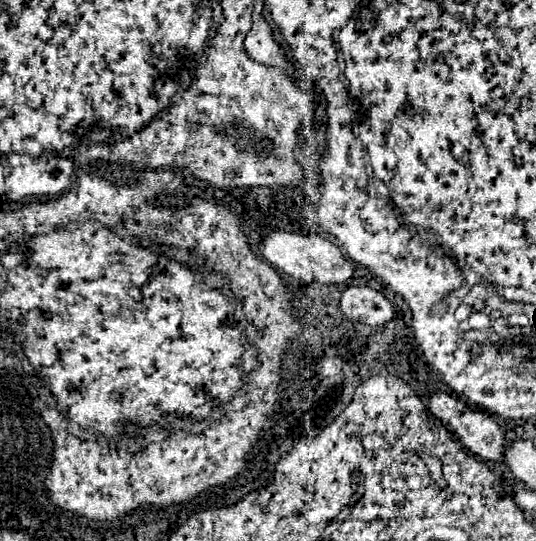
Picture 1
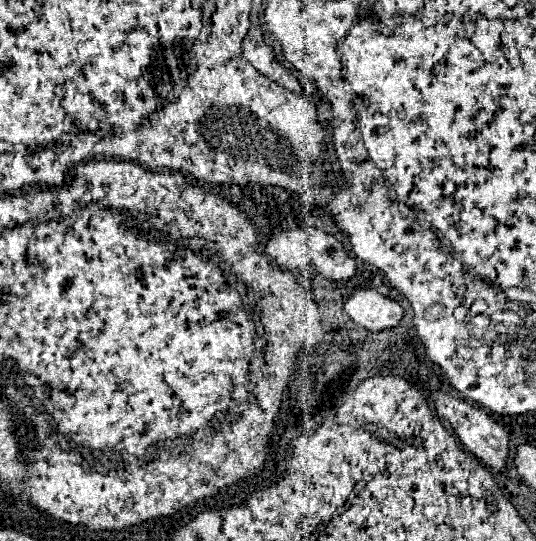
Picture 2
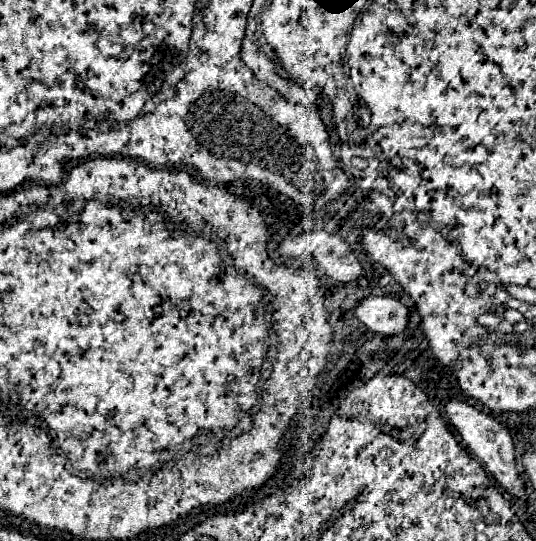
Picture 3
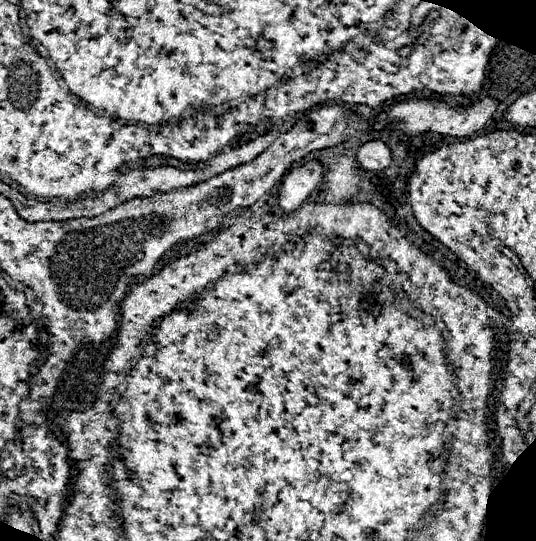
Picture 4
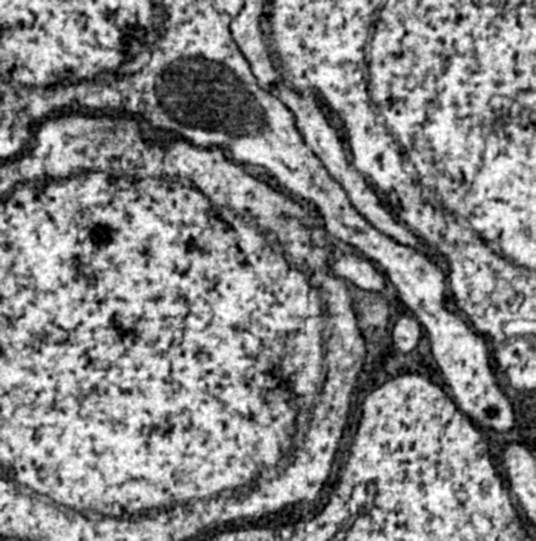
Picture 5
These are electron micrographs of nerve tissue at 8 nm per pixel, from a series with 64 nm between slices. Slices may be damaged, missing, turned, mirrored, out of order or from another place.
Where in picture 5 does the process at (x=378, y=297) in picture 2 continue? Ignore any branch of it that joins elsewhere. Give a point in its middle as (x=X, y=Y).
(x=406, y=334)

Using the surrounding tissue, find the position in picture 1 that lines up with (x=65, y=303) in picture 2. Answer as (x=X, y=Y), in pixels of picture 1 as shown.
(x=63, y=303)

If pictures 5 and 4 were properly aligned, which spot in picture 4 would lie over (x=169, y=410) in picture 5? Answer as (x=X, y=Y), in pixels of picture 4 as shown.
(x=361, y=415)

